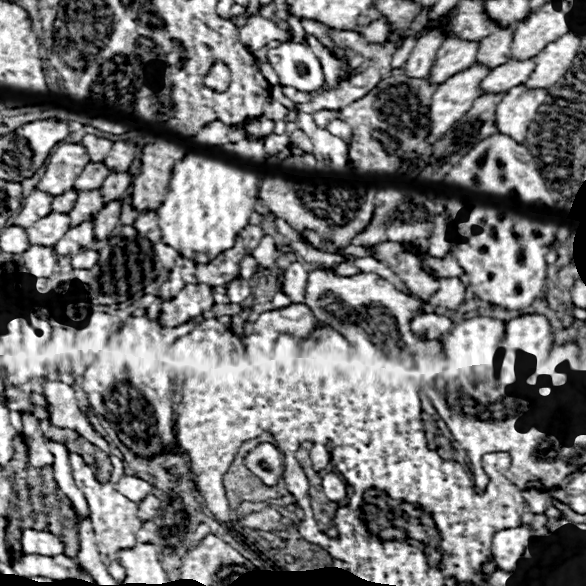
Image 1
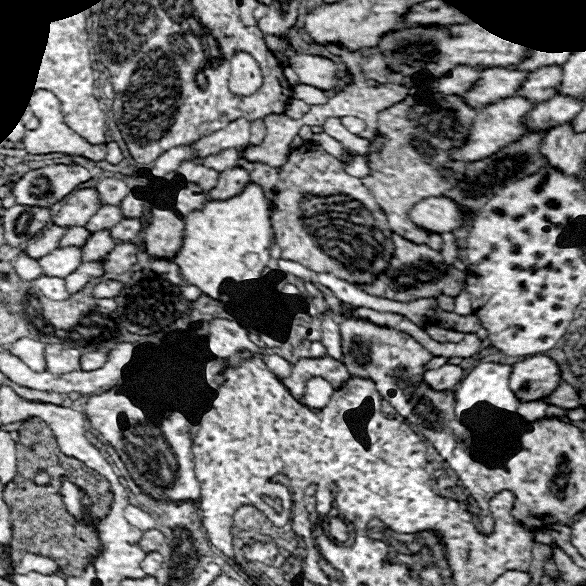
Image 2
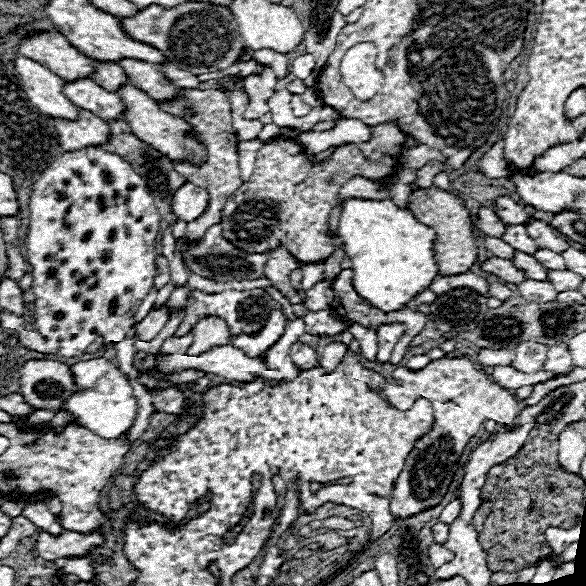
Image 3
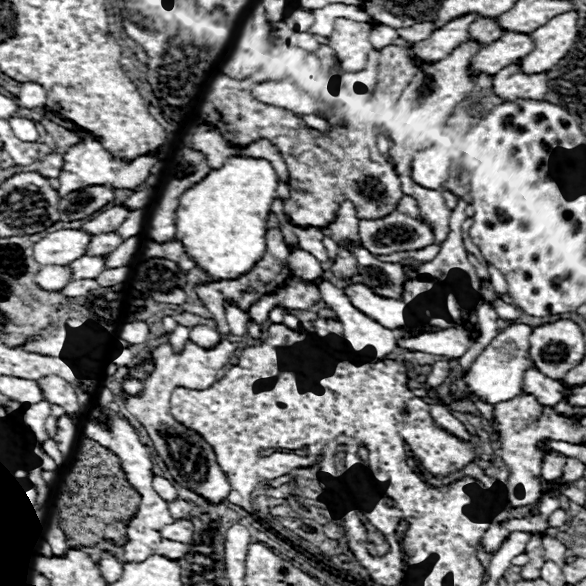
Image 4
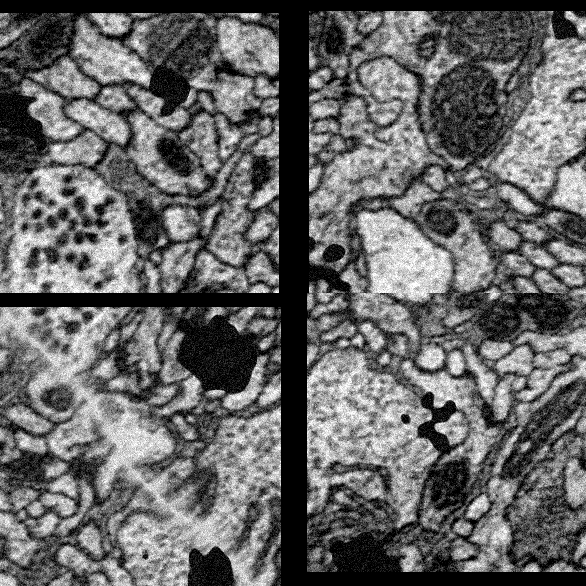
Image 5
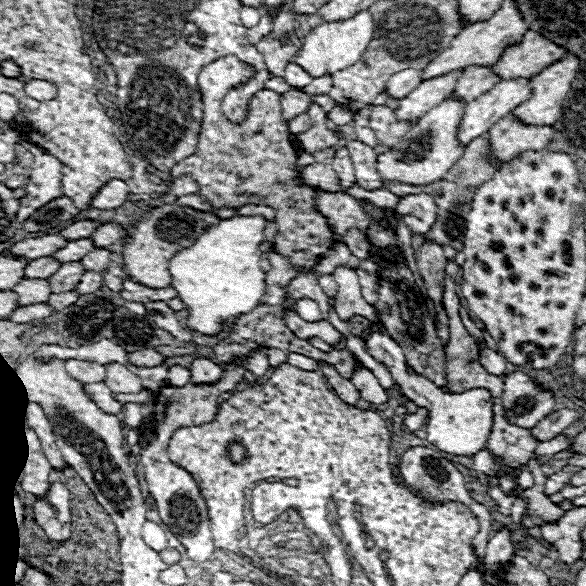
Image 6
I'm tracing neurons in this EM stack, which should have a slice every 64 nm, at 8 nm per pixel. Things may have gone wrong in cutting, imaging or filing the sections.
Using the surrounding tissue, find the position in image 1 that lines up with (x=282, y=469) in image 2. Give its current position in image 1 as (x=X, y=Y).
(x=267, y=428)

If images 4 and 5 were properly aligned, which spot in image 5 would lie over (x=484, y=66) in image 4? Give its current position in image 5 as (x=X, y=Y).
(x=107, y=128)

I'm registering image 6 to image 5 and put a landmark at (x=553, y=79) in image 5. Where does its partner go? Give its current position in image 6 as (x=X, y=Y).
(x=70, y=76)

